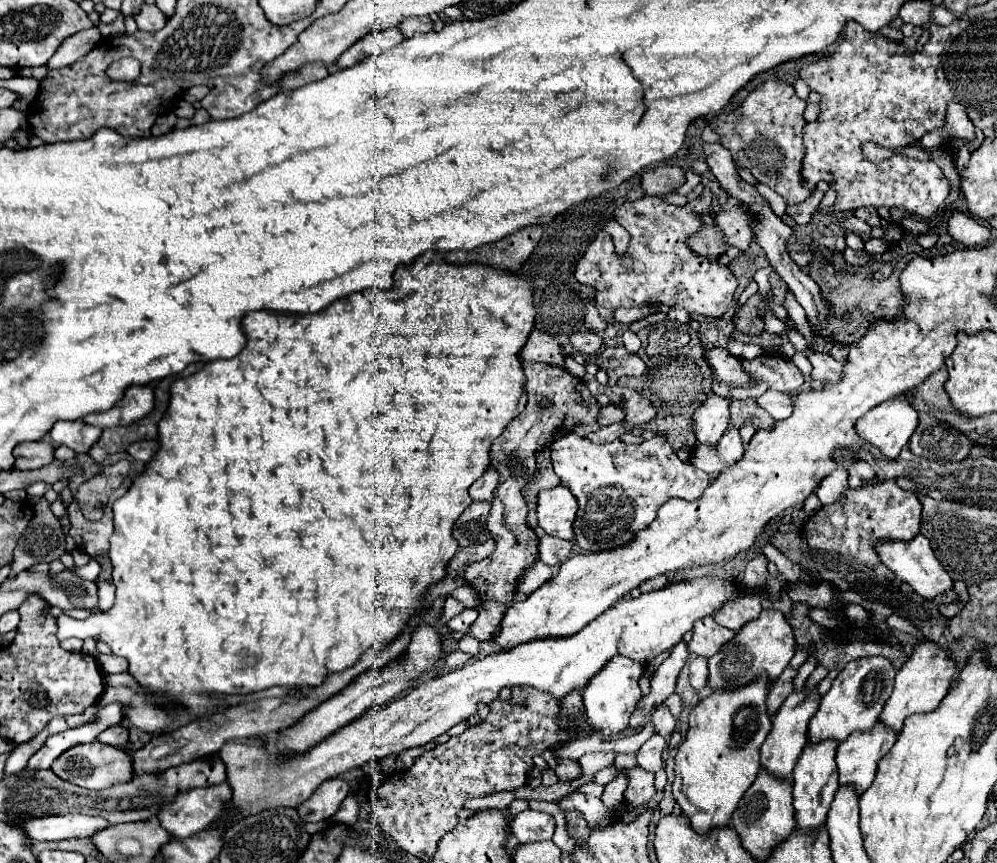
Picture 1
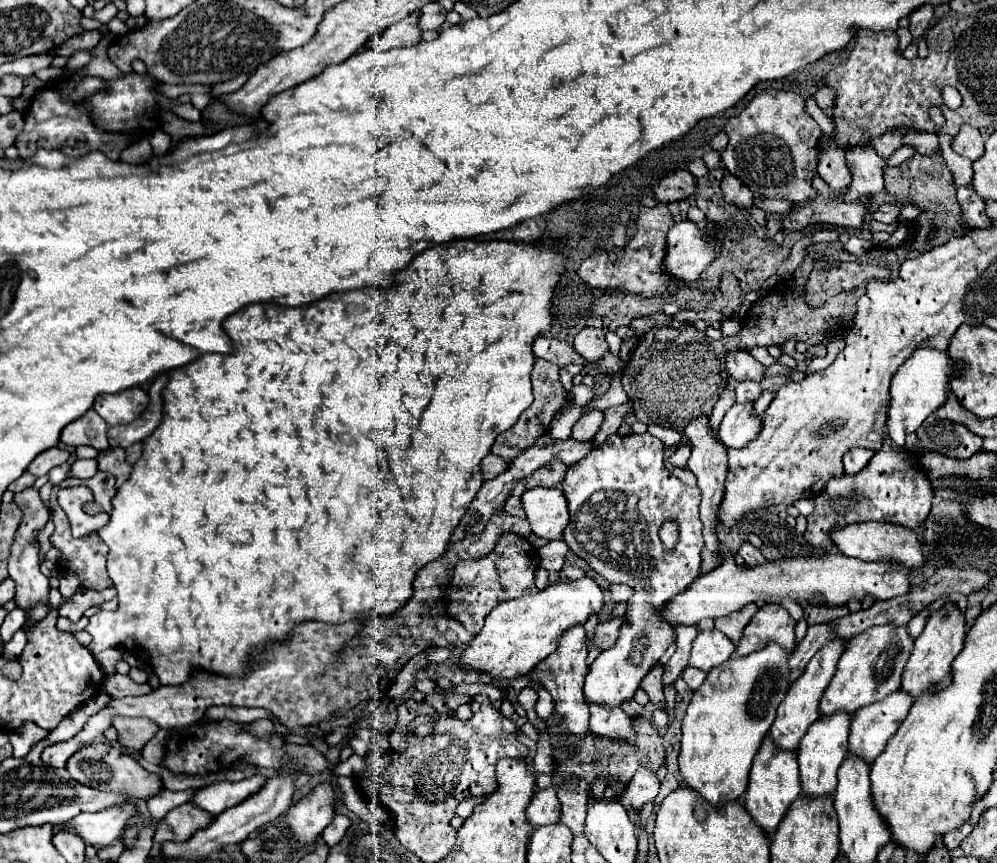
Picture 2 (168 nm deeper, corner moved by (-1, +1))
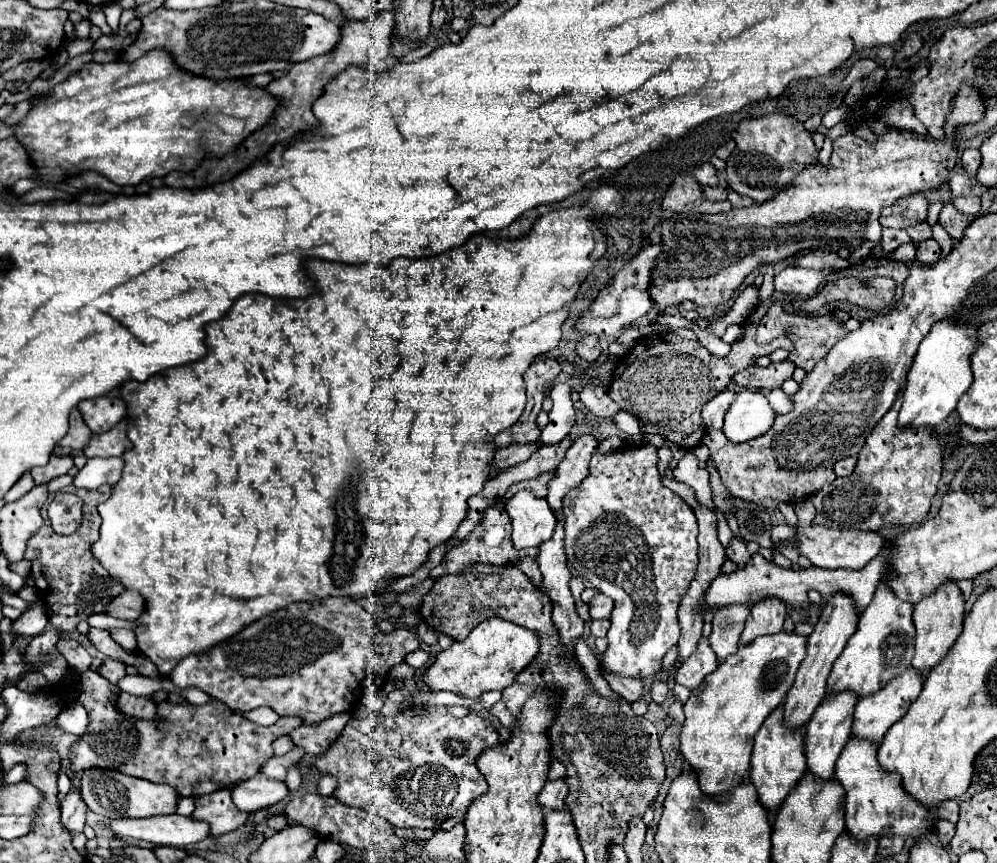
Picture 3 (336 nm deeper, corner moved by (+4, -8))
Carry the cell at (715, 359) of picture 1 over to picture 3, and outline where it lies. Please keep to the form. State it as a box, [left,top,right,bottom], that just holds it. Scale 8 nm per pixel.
[732,361,796,391]

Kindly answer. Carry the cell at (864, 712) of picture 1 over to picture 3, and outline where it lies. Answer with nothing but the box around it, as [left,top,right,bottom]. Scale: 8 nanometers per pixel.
[828,585,914,697]

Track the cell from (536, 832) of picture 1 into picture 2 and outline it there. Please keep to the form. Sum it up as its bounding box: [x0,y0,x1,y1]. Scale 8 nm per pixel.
[527,786,561,826]

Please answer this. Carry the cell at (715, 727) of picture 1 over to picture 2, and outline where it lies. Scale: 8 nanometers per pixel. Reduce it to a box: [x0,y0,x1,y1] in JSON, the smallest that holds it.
[679,644,789,806]

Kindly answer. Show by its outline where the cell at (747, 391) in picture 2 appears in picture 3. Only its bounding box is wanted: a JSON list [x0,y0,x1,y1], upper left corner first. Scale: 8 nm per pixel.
[702,391,736,429]

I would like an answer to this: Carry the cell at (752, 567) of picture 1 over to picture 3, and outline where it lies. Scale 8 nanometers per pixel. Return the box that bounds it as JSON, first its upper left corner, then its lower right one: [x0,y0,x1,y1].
[726,539,750,565]

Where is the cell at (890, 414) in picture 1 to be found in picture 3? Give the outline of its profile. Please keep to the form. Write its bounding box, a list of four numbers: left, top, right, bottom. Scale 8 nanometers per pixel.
[898,321,976,427]

